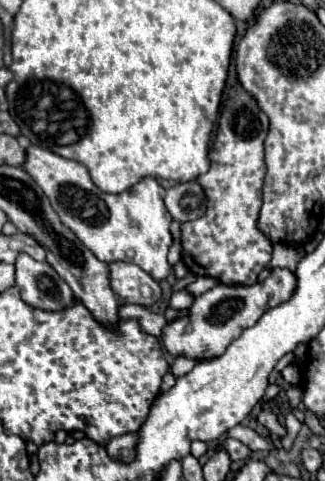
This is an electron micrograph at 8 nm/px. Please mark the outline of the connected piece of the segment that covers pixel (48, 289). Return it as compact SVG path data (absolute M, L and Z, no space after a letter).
M20 253L16 259L16 287L20 289L20 297L24 303L28 303L34 309L42 311L62 311L74 305L72 289L58 277L58 273L44 261L36 261L26 253Z

